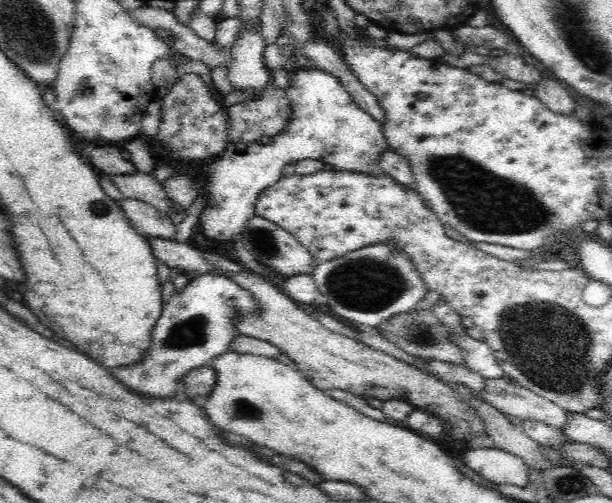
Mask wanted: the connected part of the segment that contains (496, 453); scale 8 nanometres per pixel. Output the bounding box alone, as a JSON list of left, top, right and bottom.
[465,446,530,486]

